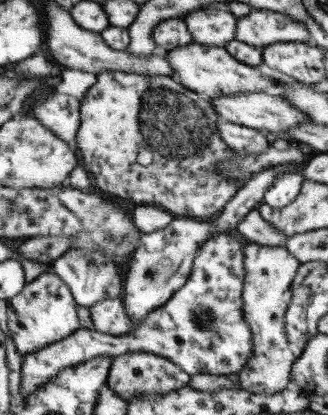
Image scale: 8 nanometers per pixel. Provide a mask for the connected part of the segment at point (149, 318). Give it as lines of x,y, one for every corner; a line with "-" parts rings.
219,234
207,240
199,250
193,260
193,268
187,282
175,291
163,306
157,310
148,312
146,318
140,321
138,326
134,326
125,335
107,335
97,332
94,328
76,330
68,338
63,338
59,342
49,344
36,352
23,355
23,365
21,365
21,377
19,386
21,396
29,398
35,390
45,387
61,371
78,366
83,362
91,361
96,356
109,355
112,358
125,353
151,353
159,354
163,358
173,361
180,370
186,374
227,376
238,374
245,366
247,358
253,354
253,334
250,326
247,325
243,312
243,280
245,278
245,255
243,246
228,234

